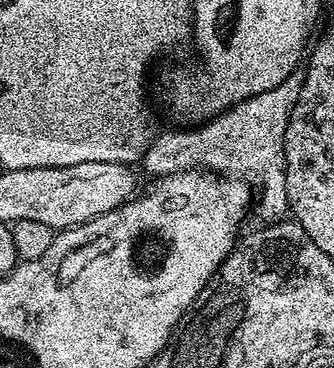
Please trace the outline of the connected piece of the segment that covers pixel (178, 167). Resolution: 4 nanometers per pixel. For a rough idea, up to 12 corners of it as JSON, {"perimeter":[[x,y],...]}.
{"perimeter":[[293,79],[158,134],[149,177],[242,175],[266,224],[290,214]]}

